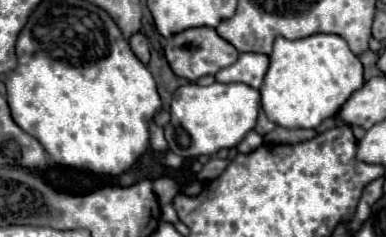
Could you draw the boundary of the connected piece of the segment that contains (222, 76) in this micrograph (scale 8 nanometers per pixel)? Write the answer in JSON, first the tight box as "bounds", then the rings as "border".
{"bounds":[217,54,269,88],"border":[[[241,54],[239,60],[217,72],[217,82],[243,82],[247,86],[259,88],[263,84],[265,72],[269,68],[269,56],[265,54]]]}

